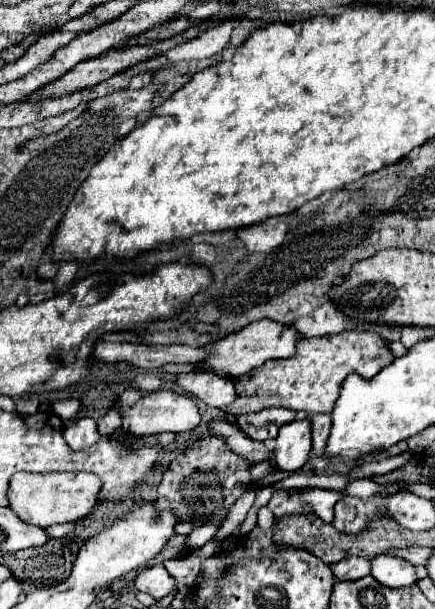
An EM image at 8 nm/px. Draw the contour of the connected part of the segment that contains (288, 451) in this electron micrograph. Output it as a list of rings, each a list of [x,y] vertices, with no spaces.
[[[309,417],[295,419],[279,429],[275,447],[275,461],[277,467],[285,473],[299,471],[311,453],[311,421]]]

